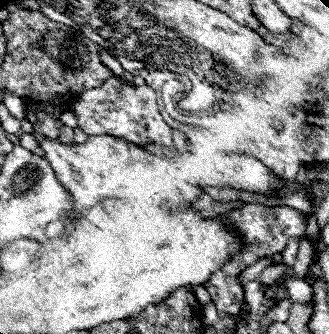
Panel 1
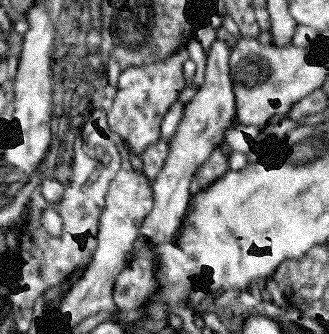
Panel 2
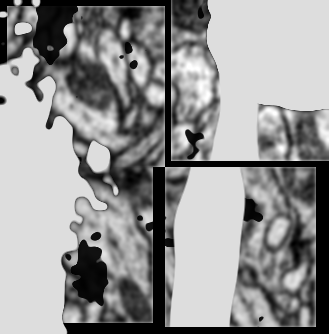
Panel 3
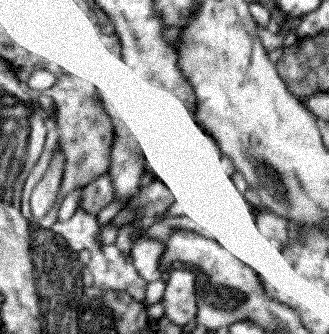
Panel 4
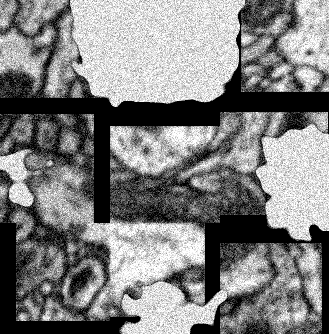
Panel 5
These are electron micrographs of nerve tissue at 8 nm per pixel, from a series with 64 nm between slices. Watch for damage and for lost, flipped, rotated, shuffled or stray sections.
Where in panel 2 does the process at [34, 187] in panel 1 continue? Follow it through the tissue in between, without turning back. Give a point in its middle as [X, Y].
[264, 80]

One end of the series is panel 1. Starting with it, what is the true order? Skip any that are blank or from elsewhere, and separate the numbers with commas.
1, 2, 4, 3, 5

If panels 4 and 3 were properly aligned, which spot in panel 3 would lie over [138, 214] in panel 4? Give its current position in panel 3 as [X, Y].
[137, 146]

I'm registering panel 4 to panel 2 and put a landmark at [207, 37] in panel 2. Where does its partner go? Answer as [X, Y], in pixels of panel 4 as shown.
[167, 318]

